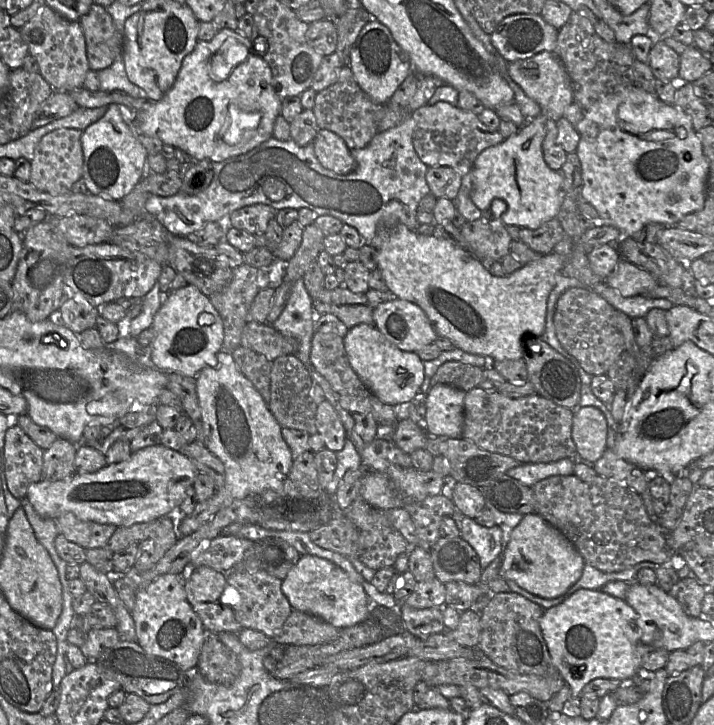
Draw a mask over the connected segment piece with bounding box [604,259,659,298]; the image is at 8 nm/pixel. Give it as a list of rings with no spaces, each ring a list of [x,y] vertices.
[[[621,259],[604,282],[622,297],[634,297],[649,292],[659,281],[648,271]]]

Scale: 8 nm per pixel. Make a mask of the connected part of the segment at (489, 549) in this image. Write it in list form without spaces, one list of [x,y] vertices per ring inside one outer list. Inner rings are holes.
[[[456,508],[452,518],[460,529],[460,538],[465,540],[477,553],[481,569],[485,569],[501,550],[502,530],[496,524],[487,528],[479,525]]]

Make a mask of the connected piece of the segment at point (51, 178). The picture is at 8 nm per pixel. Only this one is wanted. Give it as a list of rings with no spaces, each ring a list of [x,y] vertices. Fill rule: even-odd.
[[[59,128],[45,134],[38,142],[34,157],[30,161],[29,183],[38,190],[51,195],[64,195],[71,191],[73,184],[82,177],[83,150],[82,131],[74,128]]]

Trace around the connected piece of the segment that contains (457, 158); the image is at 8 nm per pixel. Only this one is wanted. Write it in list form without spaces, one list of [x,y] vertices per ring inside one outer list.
[[[447,102],[425,105],[411,111],[415,121],[413,146],[419,159],[430,167],[450,167],[461,177],[468,175],[475,160],[485,149],[504,141],[498,130],[492,130],[478,119],[478,115],[466,112]]]

